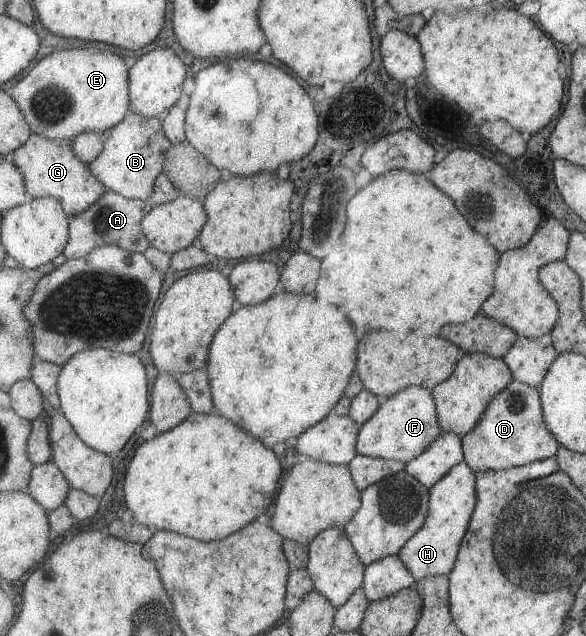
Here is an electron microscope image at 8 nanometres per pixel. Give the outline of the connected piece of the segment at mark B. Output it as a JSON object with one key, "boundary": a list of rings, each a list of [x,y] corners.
{"boundary":[[[132,110],[117,126],[102,133],[105,139],[103,154],[91,164],[91,170],[109,191],[130,199],[149,201],[156,189],[156,180],[164,172],[167,152],[171,149],[161,117],[146,117]]]}

